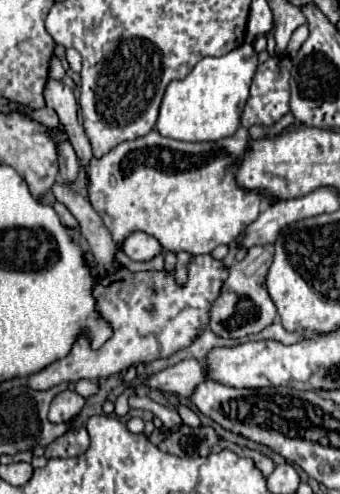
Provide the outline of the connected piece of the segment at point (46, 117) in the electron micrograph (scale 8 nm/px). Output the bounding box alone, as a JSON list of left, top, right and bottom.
[30,108,58,128]

